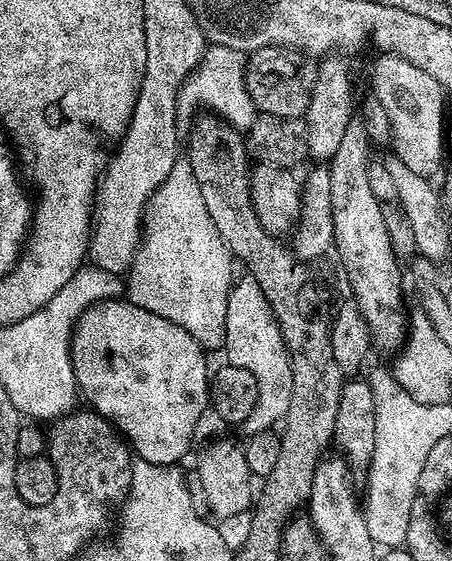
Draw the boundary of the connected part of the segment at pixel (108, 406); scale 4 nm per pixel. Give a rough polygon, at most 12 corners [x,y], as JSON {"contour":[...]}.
{"contour":[[123,299],[70,334],[78,392],[171,467],[208,408],[204,346]]}

